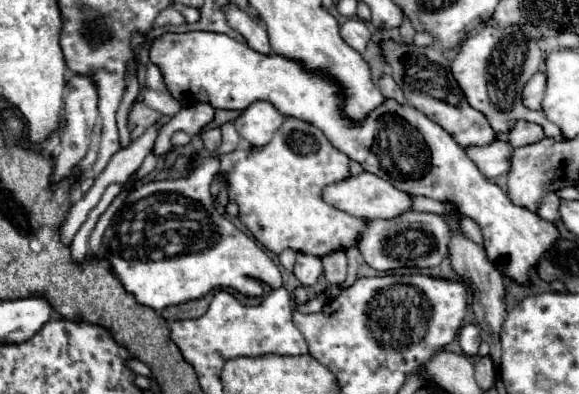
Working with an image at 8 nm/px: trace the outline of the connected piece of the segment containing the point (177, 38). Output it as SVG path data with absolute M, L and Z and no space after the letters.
M188 31L188 33L164 33L162 37L154 39L150 45L150 61L160 67L164 85L168 93L182 103L210 103L214 109L234 109L244 111L254 101L270 101L278 113L284 117L296 117L310 125L322 129L326 139L346 153L350 159L358 161L364 171L374 173L386 181L390 181L396 189L408 195L424 195L436 201L452 201L466 217L474 219L484 233L484 249L490 261L510 279L518 283L528 283L530 269L538 265L542 253L558 239L558 229L550 223L540 219L536 213L528 211L526 207L514 205L496 183L488 181L480 169L466 157L466 151L434 121L430 121L424 113L416 111L410 105L396 103L392 99L384 101L378 109L374 109L366 121L360 125L350 123L342 113L342 97L338 95L338 83L332 77L318 75L306 71L300 63L280 57L280 55L262 55L250 49L246 43L238 43L222 33L208 33L208 31Z

